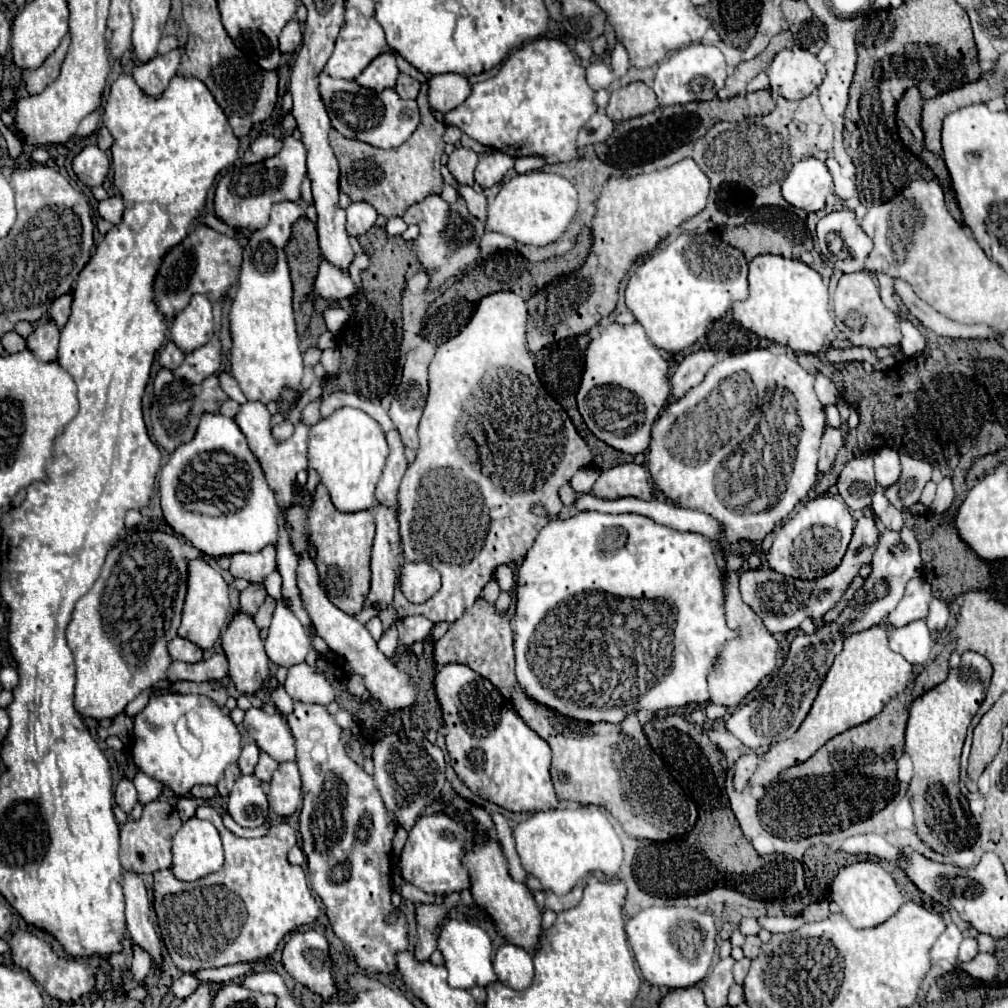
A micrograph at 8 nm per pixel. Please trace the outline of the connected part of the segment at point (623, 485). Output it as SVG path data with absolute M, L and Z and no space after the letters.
M620 464L600 474L598 482L592 488L594 496L602 496L604 500L616 500L634 496L640 500L652 500L648 472L638 464Z

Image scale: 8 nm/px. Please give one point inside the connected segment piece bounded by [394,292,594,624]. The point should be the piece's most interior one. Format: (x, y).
(465, 531)

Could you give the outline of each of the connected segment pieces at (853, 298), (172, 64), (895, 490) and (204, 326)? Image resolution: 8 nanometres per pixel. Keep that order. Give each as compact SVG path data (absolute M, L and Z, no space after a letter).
M862 270L862 272L852 272L852 274L842 274L834 292L834 312L836 312L836 326L846 336L846 340L850 340L856 346L866 346L870 350L892 348L892 356L896 360L906 360L902 352L900 320L880 300L878 286L874 284L870 272Z
M178 48L170 50L164 56L156 56L150 62L138 64L132 68L132 76L136 84L152 96L158 96L170 82L170 78L176 74L180 64L181 51Z
M900 454L901 474L896 484L886 488L888 500L896 508L910 508L920 500L922 488L931 480L932 465L928 460L914 460L908 454Z
M192 296L190 304L174 318L170 328L170 340L184 352L208 344L214 336L214 318L212 306L206 296Z

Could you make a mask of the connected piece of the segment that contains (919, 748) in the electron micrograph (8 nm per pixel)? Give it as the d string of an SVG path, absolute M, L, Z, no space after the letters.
M964 652L960 666L952 668L942 684L916 698L914 704L910 706L904 752L912 758L916 768L908 788L908 798L922 802L926 798L928 802L926 824L932 830L932 836L942 842L946 852L956 852L968 846L968 836L966 836L968 820L958 800L960 754L962 754L966 730L986 696L990 678L992 678L990 662L982 654Z

